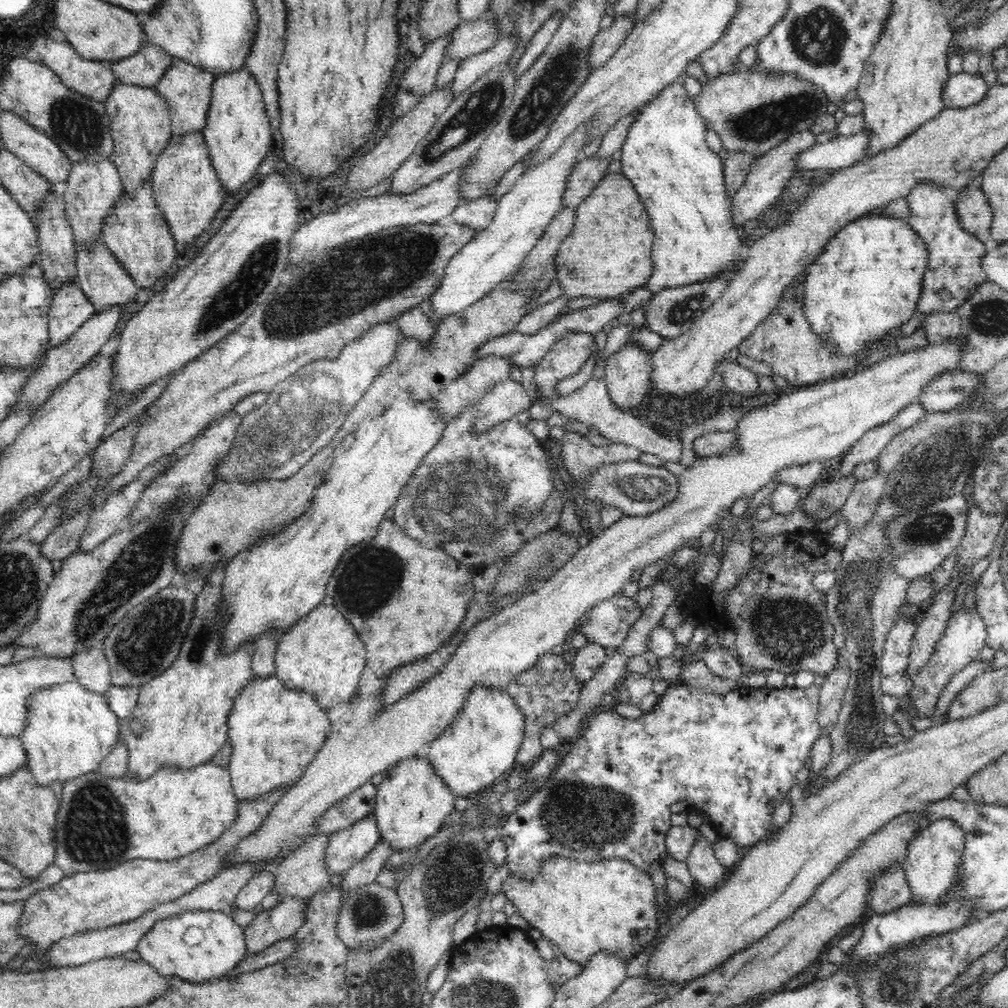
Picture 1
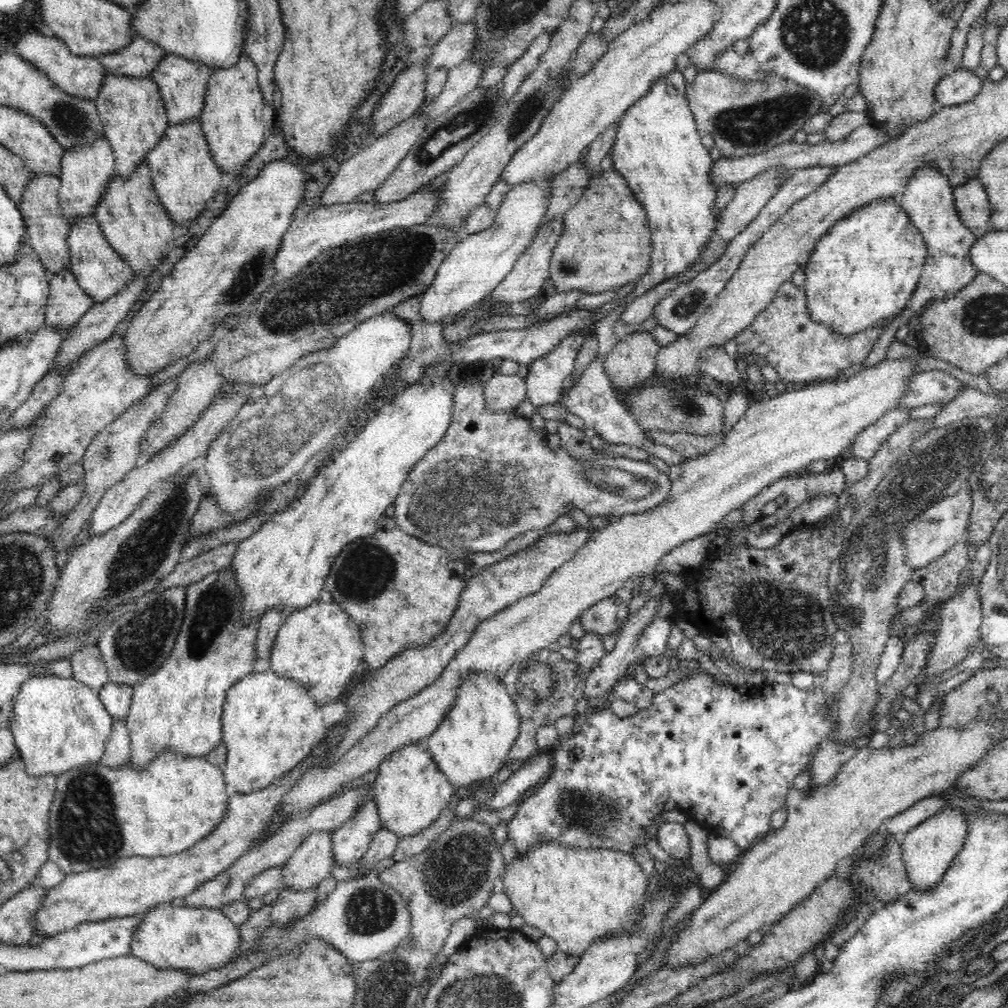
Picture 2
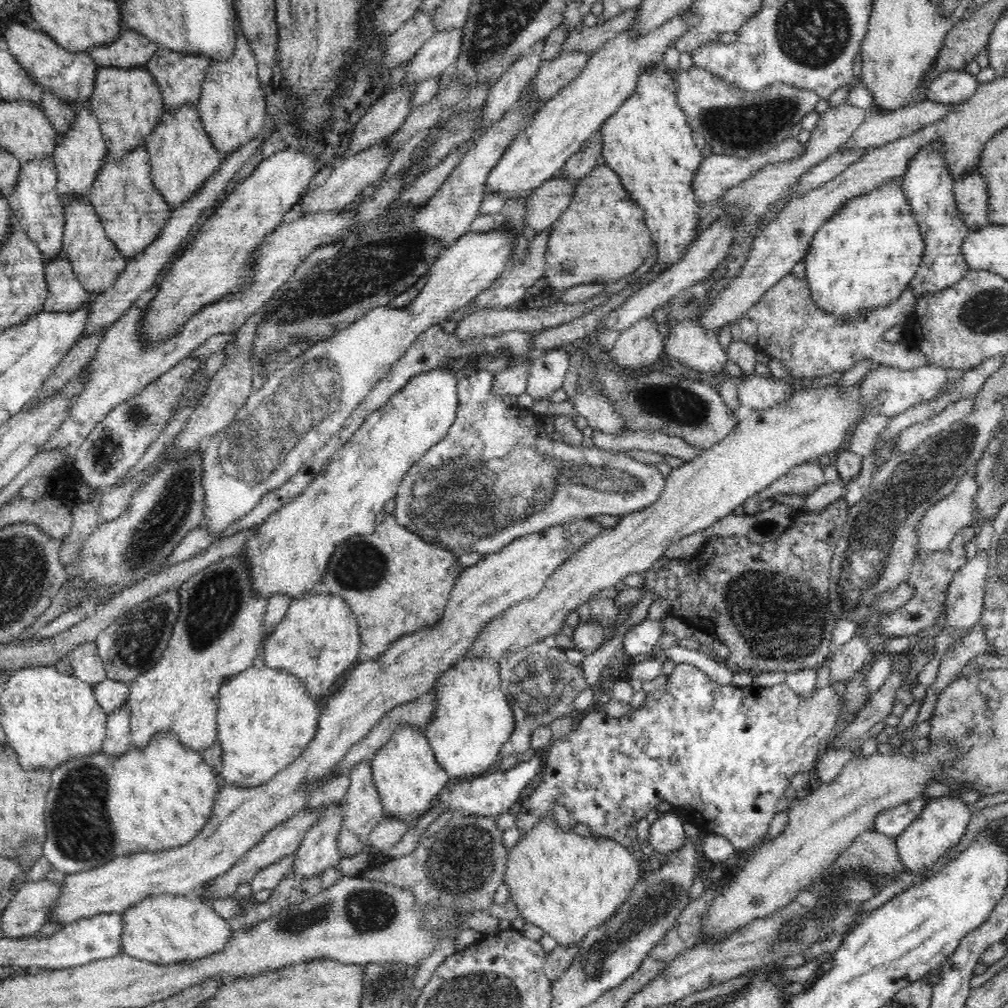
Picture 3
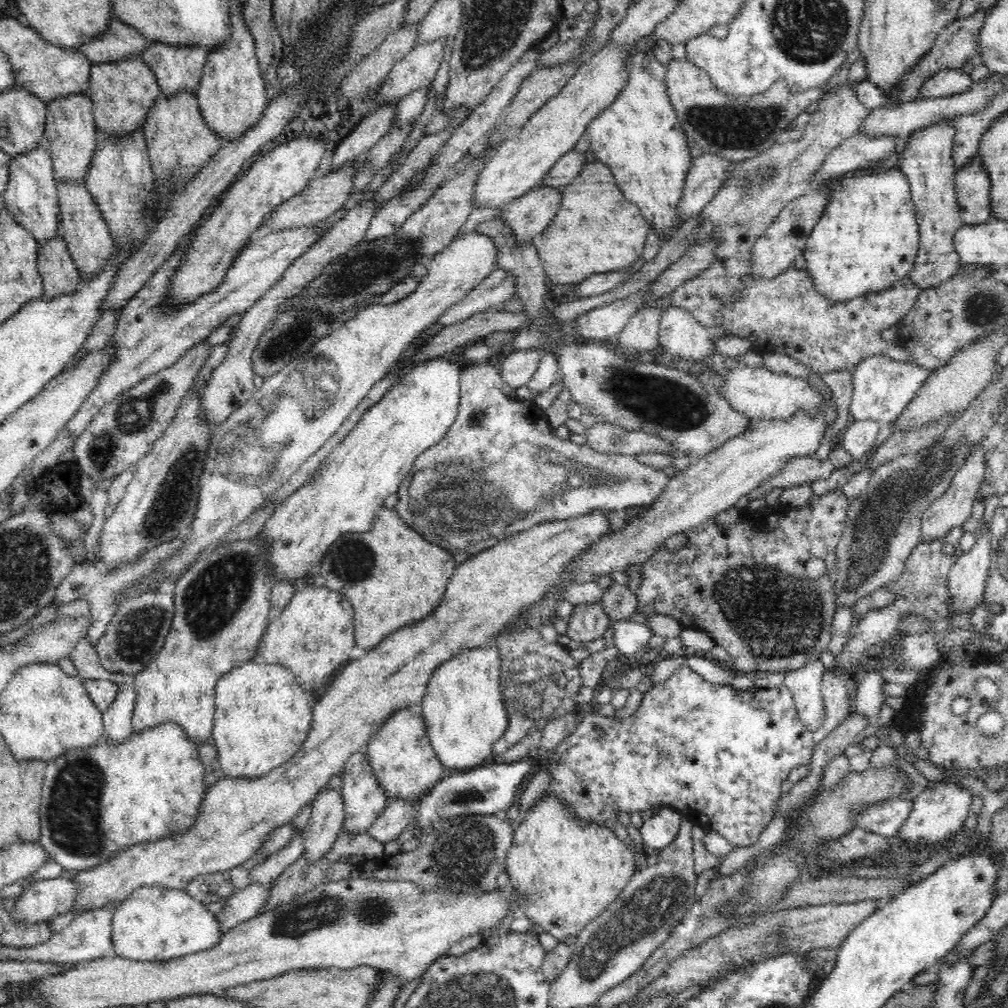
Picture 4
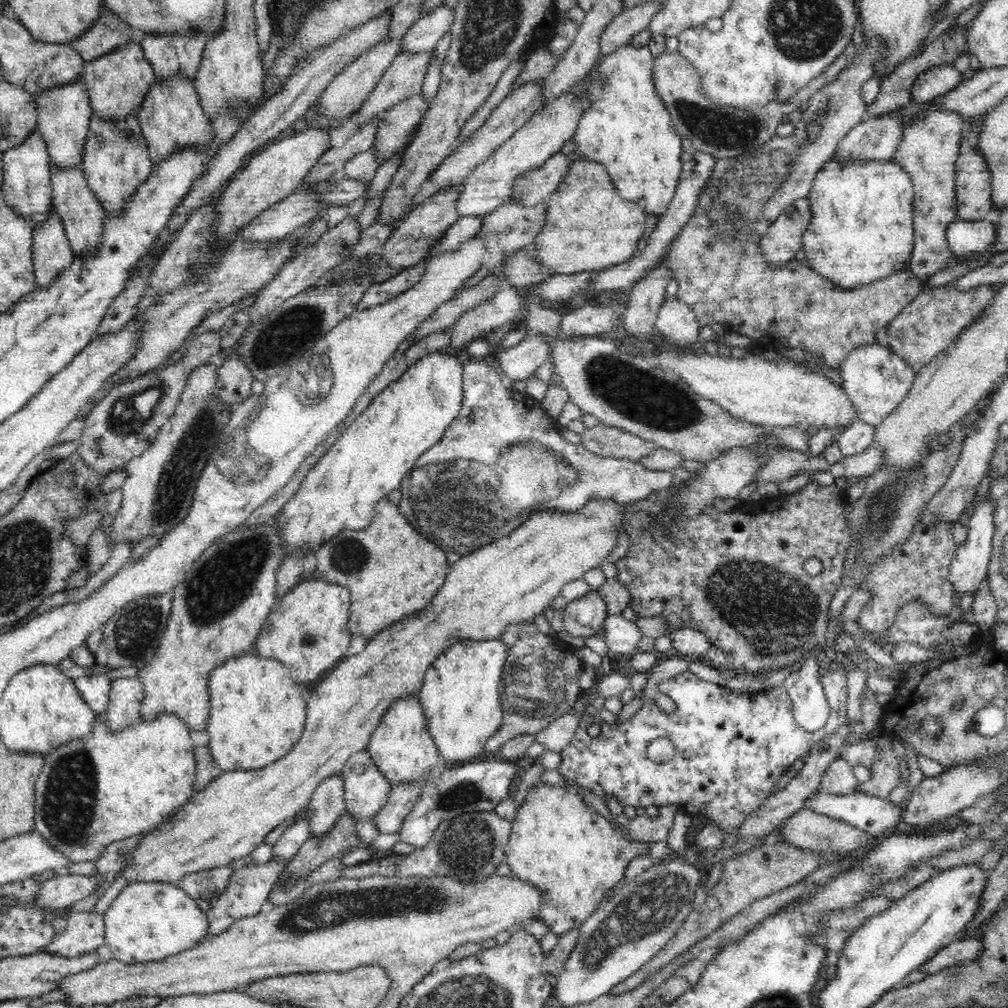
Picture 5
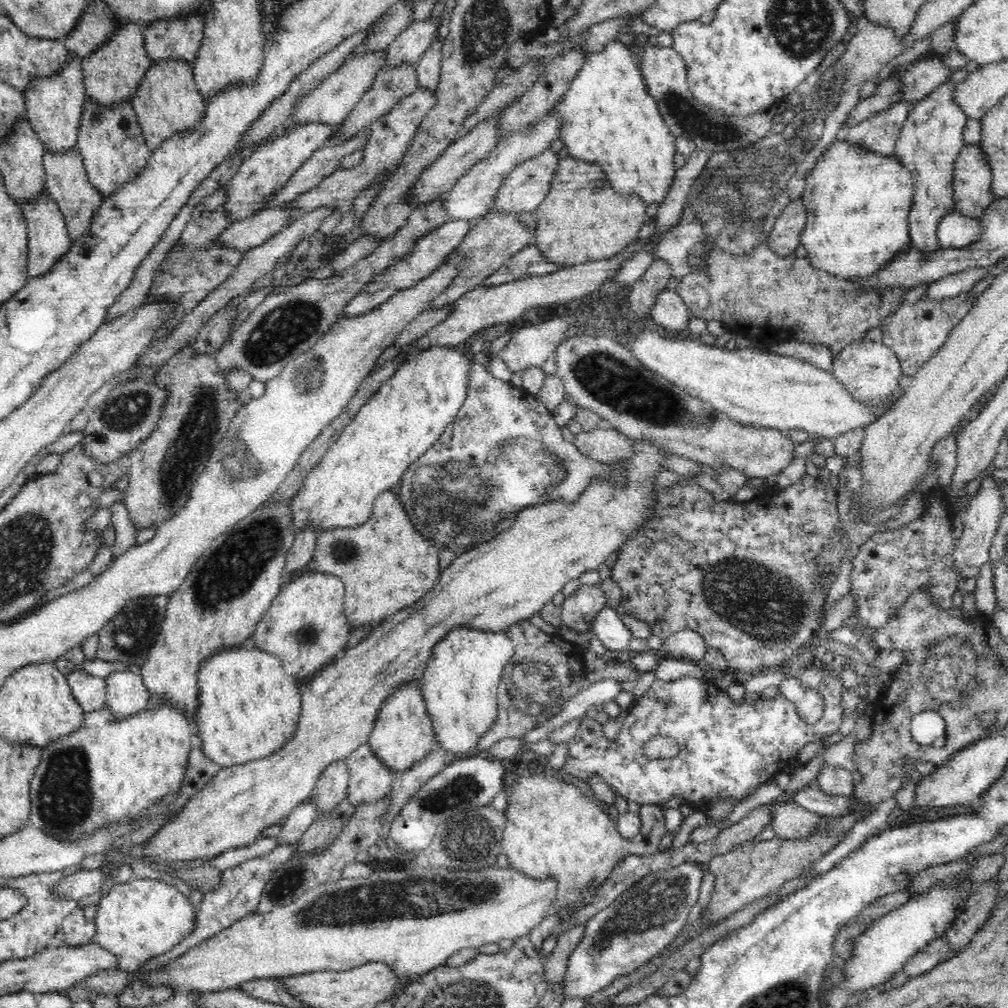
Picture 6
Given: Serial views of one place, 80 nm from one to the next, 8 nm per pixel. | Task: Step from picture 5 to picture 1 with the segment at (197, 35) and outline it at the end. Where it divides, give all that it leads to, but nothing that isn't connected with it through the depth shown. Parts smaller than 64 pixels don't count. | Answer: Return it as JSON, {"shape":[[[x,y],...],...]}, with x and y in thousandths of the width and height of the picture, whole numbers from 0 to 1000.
{"shape":[[[172,58],[171,65],[165,69],[165,73],[159,77],[154,87],[159,91],[161,97],[168,105],[170,126],[173,135],[183,135],[183,132],[198,130],[204,123],[206,106],[210,95],[210,83],[213,75],[202,67],[188,63],[181,59]]]}

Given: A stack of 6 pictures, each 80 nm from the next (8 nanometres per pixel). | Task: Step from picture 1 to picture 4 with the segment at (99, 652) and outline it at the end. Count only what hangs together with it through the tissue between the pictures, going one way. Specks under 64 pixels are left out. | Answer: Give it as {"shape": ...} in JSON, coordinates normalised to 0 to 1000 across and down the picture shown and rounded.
{"shape":[[[87,633],[79,635],[75,639],[75,643],[71,644],[68,652],[71,654],[75,664],[77,664],[77,672],[79,674],[105,674],[114,678],[127,677],[132,679],[133,670],[125,670],[111,668],[100,660],[100,654],[97,651],[95,642],[87,636]]]}

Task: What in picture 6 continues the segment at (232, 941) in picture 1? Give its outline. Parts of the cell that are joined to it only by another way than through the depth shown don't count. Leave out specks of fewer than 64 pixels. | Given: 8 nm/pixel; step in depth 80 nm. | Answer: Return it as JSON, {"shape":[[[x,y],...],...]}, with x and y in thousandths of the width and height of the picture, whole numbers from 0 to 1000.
{"shape":[[[129,871],[128,874],[112,878],[96,896],[94,915],[95,931],[97,937],[117,950],[118,960],[121,964],[131,965],[139,961],[142,955],[155,950],[189,927],[194,921],[192,898],[175,880],[155,872]]]}

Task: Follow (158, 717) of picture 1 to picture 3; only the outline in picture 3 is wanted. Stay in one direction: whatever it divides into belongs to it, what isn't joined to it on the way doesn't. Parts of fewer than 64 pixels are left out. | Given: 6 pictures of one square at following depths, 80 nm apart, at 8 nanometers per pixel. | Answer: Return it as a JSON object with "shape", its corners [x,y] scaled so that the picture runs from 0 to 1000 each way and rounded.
{"shape":[[[237,549],[220,554],[205,562],[177,583],[179,611],[173,619],[167,641],[159,655],[147,666],[127,678],[127,700],[129,701],[130,738],[144,741],[157,727],[171,727],[179,737],[199,747],[215,734],[215,704],[217,685],[220,679],[252,659],[262,633],[262,611],[266,594],[256,590],[250,582],[250,570],[245,552]]]}

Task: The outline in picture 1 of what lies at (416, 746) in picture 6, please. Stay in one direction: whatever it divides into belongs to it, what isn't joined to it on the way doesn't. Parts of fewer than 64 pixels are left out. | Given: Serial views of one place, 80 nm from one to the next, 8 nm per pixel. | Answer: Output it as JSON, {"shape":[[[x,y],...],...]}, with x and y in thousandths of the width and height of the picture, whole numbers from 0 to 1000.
{"shape":[[[421,746],[397,754],[374,779],[370,806],[377,829],[385,834],[389,845],[421,837],[424,831],[438,823],[438,816],[444,813],[446,806],[450,804],[452,792],[446,781],[431,765]]]}

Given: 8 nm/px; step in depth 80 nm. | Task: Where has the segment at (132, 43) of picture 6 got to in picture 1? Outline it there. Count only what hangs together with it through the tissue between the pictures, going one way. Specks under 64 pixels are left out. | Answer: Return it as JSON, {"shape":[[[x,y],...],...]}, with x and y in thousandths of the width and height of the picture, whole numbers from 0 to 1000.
{"shape":[[[117,80],[102,99],[105,115],[109,118],[109,131],[113,138],[113,163],[121,176],[125,191],[134,191],[150,171],[155,157],[165,149],[172,135],[168,105],[157,89],[130,85]]]}

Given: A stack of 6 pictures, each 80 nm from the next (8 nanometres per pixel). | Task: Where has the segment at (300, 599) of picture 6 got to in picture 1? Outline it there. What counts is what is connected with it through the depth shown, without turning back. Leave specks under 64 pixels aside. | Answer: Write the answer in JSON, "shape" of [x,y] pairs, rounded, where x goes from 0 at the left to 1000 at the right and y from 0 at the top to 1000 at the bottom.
{"shape":[[[320,598],[311,603],[308,610],[296,615],[288,625],[284,625],[276,634],[273,649],[273,666],[276,674],[288,682],[309,688],[313,696],[324,706],[337,696],[347,696],[355,688],[355,677],[359,666],[364,660],[364,649],[362,639],[353,628],[350,620],[335,606],[335,602],[323,601]]]}

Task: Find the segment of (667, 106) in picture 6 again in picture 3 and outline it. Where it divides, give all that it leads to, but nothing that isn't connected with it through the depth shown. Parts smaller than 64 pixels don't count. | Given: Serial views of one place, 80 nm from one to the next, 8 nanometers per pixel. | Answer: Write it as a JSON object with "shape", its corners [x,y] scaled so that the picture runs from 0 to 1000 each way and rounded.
{"shape":[[[689,65],[671,70],[670,90],[673,105],[680,111],[688,136],[700,142],[707,153],[732,157],[771,147],[780,136],[789,134],[796,117],[808,110],[814,98],[808,90],[777,82],[764,83],[752,91],[740,91]]]}

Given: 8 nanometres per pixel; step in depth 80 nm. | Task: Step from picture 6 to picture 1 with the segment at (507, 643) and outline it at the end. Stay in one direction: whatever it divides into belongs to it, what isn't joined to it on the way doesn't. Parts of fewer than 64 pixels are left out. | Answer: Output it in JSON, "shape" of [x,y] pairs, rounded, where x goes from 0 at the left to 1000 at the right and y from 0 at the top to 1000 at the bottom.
{"shape":[[[471,679],[450,716],[425,738],[421,747],[446,785],[463,792],[486,781],[511,761],[520,725],[521,710],[502,684]]]}

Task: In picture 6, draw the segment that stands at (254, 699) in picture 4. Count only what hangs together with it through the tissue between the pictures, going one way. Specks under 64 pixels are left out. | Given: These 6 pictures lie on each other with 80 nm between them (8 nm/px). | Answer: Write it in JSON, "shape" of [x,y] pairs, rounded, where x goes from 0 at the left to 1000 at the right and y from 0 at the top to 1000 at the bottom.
{"shape":[[[226,642],[220,644],[219,646],[211,647],[208,651],[205,651],[199,657],[199,663],[196,666],[196,683],[197,683],[197,699],[195,705],[193,706],[192,718],[194,718],[194,724],[196,728],[200,731],[200,742],[202,749],[213,758],[218,759],[219,761],[228,761],[234,760],[234,758],[242,758],[248,756],[248,754],[260,754],[264,750],[268,750],[271,746],[277,745],[285,734],[290,732],[292,725],[295,723],[296,715],[298,712],[298,707],[300,704],[300,691],[298,689],[295,680],[295,674],[292,670],[284,667],[280,661],[279,655],[268,649],[267,647],[260,646],[254,642],[250,645],[245,645],[241,642]]]}

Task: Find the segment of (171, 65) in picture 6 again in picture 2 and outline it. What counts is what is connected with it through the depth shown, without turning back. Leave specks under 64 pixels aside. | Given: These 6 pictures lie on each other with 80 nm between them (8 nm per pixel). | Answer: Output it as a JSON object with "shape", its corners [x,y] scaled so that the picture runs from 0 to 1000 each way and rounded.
{"shape":[[[190,118],[168,123],[155,147],[147,154],[153,188],[169,217],[173,219],[176,231],[185,228],[204,208],[206,198],[210,198],[219,186],[220,170],[210,156],[202,133],[199,119]]]}

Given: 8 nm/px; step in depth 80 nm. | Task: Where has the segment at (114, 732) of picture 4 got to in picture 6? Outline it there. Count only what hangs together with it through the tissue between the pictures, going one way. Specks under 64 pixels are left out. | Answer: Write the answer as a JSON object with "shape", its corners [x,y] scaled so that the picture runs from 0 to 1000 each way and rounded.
{"shape":[[[117,666],[105,673],[105,699],[115,713],[124,713],[149,700],[149,686],[140,670]]]}

